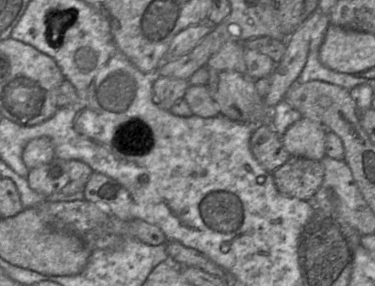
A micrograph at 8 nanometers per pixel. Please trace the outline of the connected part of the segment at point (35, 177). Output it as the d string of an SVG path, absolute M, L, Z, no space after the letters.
M56 156L49 163L32 168L27 176L30 188L45 195L60 192L69 181L68 161Z

